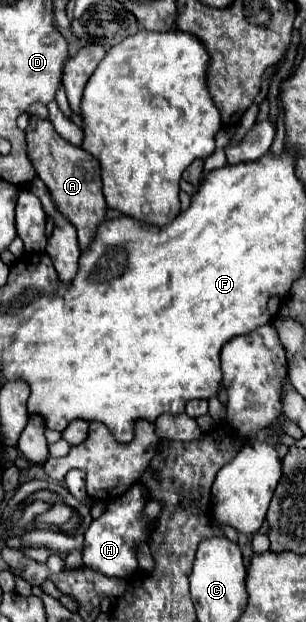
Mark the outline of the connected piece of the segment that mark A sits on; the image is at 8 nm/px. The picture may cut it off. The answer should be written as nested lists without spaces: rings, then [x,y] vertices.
[[[30,115],[26,127],[26,143],[28,143],[28,157],[38,173],[38,177],[50,189],[50,195],[58,207],[58,211],[70,219],[70,223],[78,231],[78,243],[82,249],[92,243],[98,225],[104,221],[106,201],[102,195],[102,181],[100,181],[100,163],[86,153],[84,149],[68,143],[62,139],[48,119],[38,115]]]

